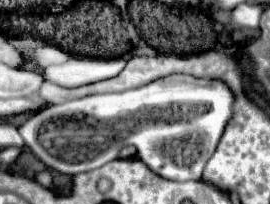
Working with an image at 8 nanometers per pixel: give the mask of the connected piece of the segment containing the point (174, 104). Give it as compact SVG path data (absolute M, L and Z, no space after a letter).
M173 74L141 88L125 90L125 92L109 92L109 94L93 94L77 100L69 100L57 106L47 106L27 118L25 124L19 126L19 134L31 152L49 168L57 172L89 172L101 168L103 164L119 158L119 150L123 146L135 146L139 150L139 158L159 176L185 182L199 180L205 162L217 148L217 142L223 134L225 124L231 118L233 94L219 80L201 80L191 78L187 74Z

